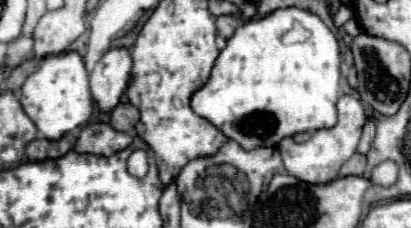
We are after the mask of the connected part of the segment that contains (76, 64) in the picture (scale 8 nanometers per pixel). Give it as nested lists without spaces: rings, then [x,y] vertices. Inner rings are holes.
[[[72,51],[56,57],[46,57],[22,85],[20,105],[36,125],[38,133],[48,141],[58,141],[62,135],[84,125],[94,111],[94,101],[90,95],[88,71],[82,57]]]

